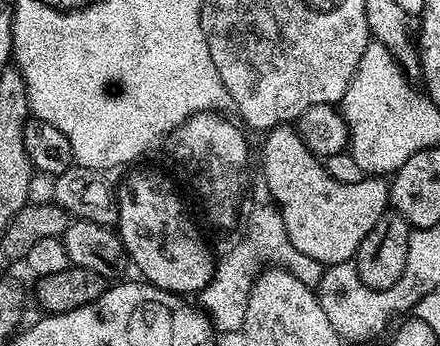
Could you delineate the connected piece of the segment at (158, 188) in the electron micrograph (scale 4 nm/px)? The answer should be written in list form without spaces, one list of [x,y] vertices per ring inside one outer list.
[[[138,170],[130,174],[122,182],[122,187],[117,187],[118,221],[116,229],[119,238],[122,239],[129,261],[138,265],[138,270],[143,279],[151,286],[158,286],[179,296],[197,295],[205,290],[214,281],[214,268],[216,254],[210,251],[208,243],[202,239],[196,223],[190,219],[188,211],[182,207],[174,186],[162,174],[154,170]]]

